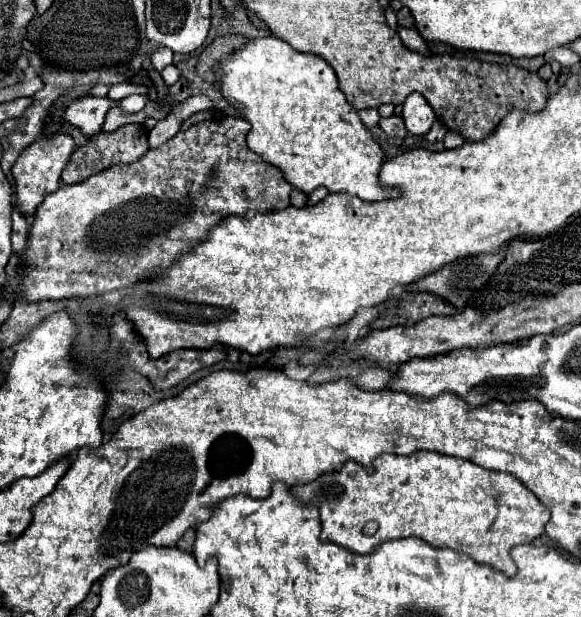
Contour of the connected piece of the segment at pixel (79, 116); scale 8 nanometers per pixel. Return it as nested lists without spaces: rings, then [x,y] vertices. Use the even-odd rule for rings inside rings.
[[[83,97],[79,101],[71,101],[65,109],[65,119],[81,129],[85,137],[93,137],[101,131],[101,125],[105,121],[105,113],[111,107],[119,107],[119,101],[113,101],[109,97]]]

